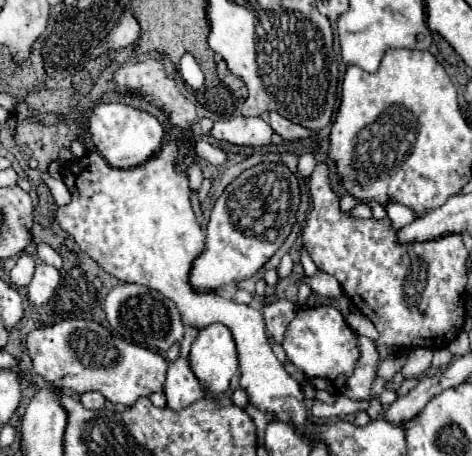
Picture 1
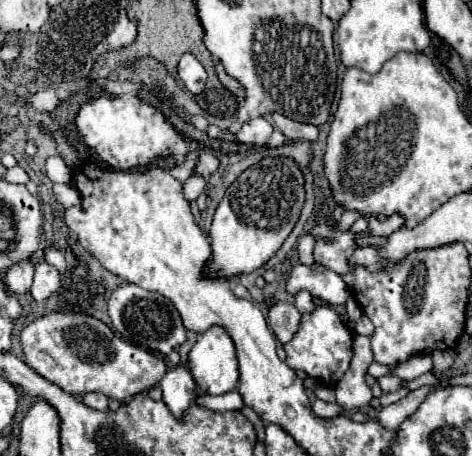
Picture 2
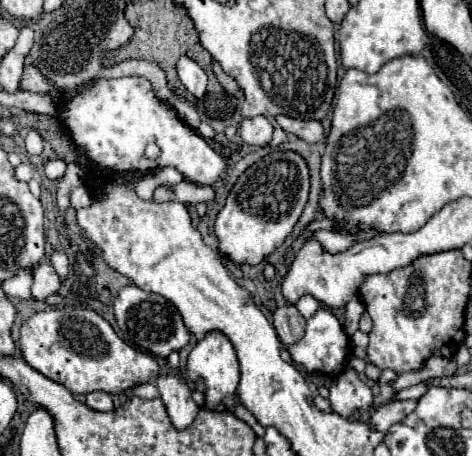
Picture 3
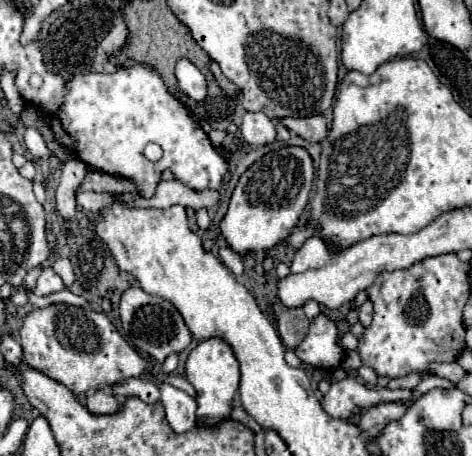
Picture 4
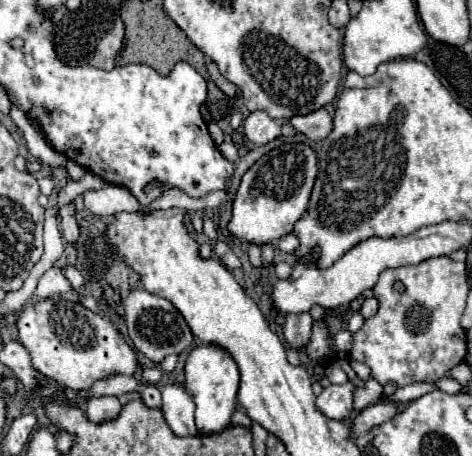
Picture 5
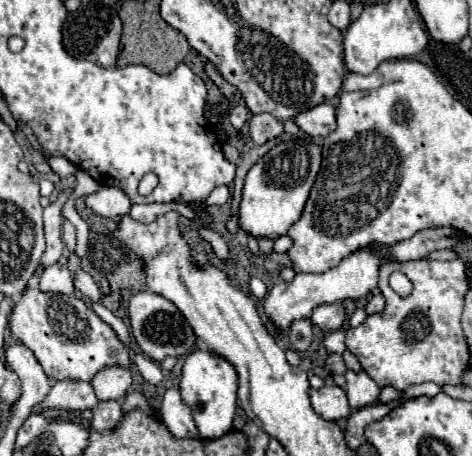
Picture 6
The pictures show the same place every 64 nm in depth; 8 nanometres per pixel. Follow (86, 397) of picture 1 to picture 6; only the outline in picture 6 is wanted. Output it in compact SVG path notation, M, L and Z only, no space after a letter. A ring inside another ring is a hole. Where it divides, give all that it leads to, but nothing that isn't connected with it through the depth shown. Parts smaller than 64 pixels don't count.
M106 400L106 402L100 402L96 408L94 408L94 418L92 418L92 428L100 434L104 432L110 432L114 428L120 426L120 420L122 420L122 408L120 408L120 402L118 400Z

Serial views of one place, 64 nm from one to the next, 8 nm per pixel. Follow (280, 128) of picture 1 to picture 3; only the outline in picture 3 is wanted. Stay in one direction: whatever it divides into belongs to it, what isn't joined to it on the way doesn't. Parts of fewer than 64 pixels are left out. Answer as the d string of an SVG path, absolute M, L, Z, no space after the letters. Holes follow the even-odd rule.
M278 116L276 120L288 134L296 134L298 138L302 138L310 144L324 140L324 128L322 128L322 122L318 122L318 120L294 120L288 116Z

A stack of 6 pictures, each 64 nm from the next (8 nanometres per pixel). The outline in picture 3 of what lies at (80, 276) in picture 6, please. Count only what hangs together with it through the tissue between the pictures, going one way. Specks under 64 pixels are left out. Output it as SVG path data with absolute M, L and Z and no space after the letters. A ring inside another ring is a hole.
M56 252L56 254L50 256L50 262L52 262L52 266L56 268L58 276L60 276L62 280L66 280L66 278L68 278L68 258L66 258L66 254L64 254L64 252Z

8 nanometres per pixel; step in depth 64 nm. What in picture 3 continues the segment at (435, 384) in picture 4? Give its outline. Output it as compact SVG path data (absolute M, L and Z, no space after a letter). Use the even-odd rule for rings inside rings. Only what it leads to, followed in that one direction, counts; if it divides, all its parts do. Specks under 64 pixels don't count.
M420 382L420 384L412 386L412 388L406 388L406 390L396 392L394 398L400 398L400 400L418 400L418 398L422 398L428 392L428 388L430 388L428 382Z

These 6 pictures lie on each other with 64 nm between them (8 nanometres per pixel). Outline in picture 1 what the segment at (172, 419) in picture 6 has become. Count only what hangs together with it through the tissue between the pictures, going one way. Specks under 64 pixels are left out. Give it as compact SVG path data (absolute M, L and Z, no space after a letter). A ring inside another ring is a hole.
M178 358L168 366L164 394L166 394L166 404L172 410L182 410L192 402L204 398L204 388L200 386L194 372L190 370L188 360Z

